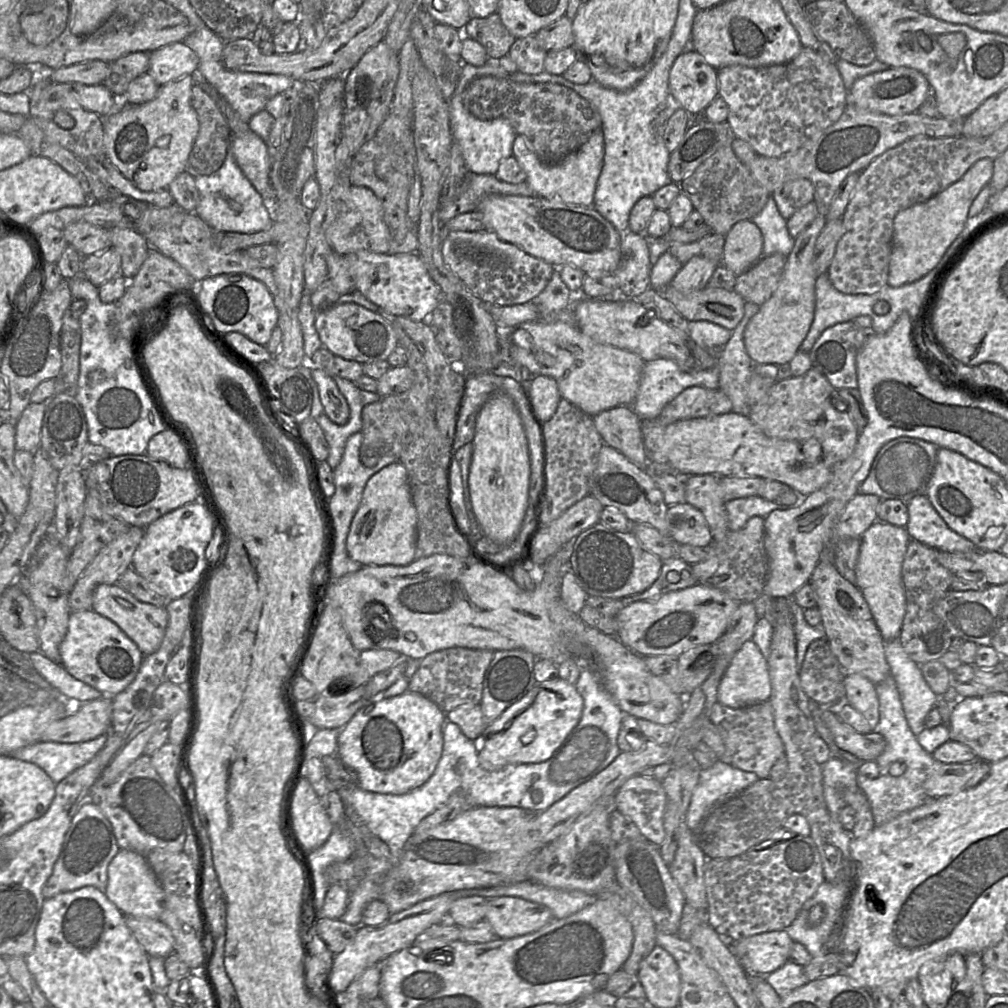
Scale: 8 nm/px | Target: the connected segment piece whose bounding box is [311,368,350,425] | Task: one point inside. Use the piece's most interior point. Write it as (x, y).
(336, 408)

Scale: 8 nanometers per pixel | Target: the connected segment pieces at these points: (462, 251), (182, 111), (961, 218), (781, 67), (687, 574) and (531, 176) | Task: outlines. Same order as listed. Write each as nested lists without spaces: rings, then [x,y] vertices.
[[[450,231],[441,243],[445,265],[486,304],[512,306],[532,301],[549,282],[555,267],[503,241],[493,231]]]
[[[187,75],[161,85],[156,97],[142,104],[128,104],[103,117],[105,154],[122,175],[138,189],[149,192],[168,189],[169,184],[186,169],[193,143],[199,132],[199,120],[191,106],[191,87],[201,81],[196,75]]]
[[[983,158],[975,162],[955,183],[929,200],[899,211],[893,221],[893,238],[889,259],[887,284],[900,287],[923,278],[940,262],[948,247],[963,232],[968,220],[969,209],[984,186],[988,185],[993,175],[993,161]]]
[[[803,47],[793,60],[778,65],[747,67],[732,65],[717,70],[718,96],[728,106],[727,122],[734,135],[746,141],[757,155],[781,157],[801,147],[811,137],[834,124],[847,105],[847,90],[837,65],[811,48]]]
[[[675,556],[663,561],[657,580],[645,591],[621,598],[625,606],[637,601],[656,600],[662,595],[697,584],[692,565]]]
[[[597,129],[576,151],[568,154],[555,164],[542,163],[521,135],[516,135],[512,156],[526,174],[525,182],[539,197],[557,199],[566,204],[592,207],[598,178],[604,162],[604,137]]]

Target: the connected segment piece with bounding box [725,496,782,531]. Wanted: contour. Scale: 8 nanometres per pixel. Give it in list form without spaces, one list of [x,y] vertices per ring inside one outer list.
[[[748,496],[732,499],[725,504],[730,530],[744,527],[753,516],[765,518],[771,511],[780,509],[782,504],[767,500],[761,496]]]

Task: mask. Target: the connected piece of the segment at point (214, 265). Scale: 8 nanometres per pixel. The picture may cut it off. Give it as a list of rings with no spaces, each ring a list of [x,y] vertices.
[[[189,213],[189,217],[184,219],[180,226],[164,229],[152,228],[145,233],[137,232],[147,240],[150,246],[156,248],[163,255],[173,259],[183,267],[196,282],[201,282],[207,277],[220,274],[239,273],[262,282],[270,291],[273,299],[278,294],[273,269],[260,267],[244,251],[238,250],[227,254],[221,252],[213,241],[214,229],[196,213]]]

